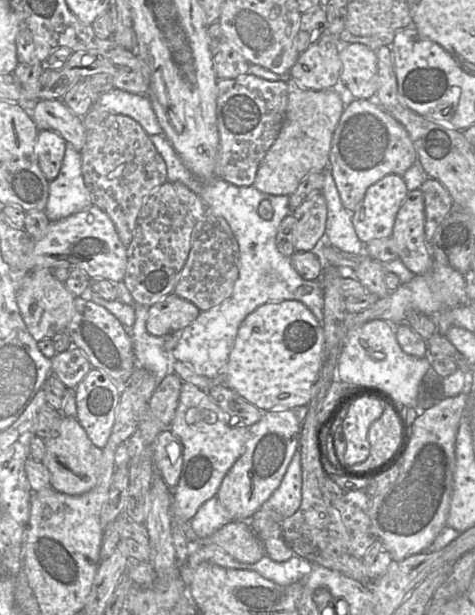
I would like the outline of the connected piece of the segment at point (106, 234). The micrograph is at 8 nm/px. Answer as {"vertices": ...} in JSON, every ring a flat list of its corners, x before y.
{"vertices":[[95,205,66,218,51,222,45,236,36,240,32,253,33,268,64,267,81,269,91,279,123,281,127,265,127,247,121,242,107,213]]}

